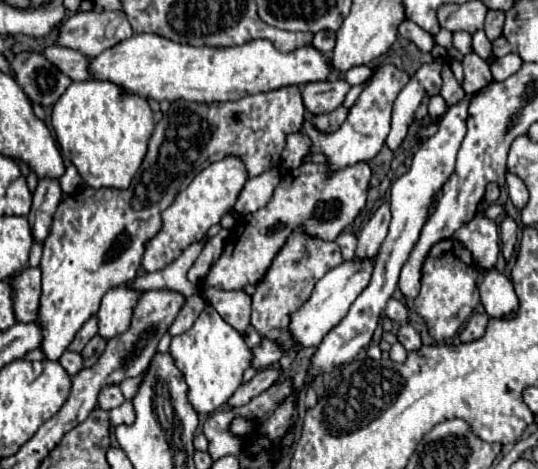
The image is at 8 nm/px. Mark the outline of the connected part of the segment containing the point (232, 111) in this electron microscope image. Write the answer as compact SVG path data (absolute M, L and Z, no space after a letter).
M297 86L251 94L235 102L189 104L189 116L187 116L187 100L177 100L171 104L165 116L157 122L155 132L149 140L147 156L127 190L83 188L77 194L63 196L61 204L57 206L53 214L51 232L43 244L45 258L41 258L43 294L41 294L41 308L39 308L39 324L43 326L41 350L47 354L47 358L49 360L61 358L61 354L69 348L69 344L73 342L83 322L87 322L87 318L97 314L101 298L105 296L107 290L135 280L137 270L141 268L143 250L147 242L163 226L161 212L167 210L167 206L171 206L171 202L175 200L175 194L179 190L185 190L189 182L205 166L233 154L245 160L251 178L271 170L273 166L277 168L281 162L281 150L285 146L287 134L297 132L303 126L303 122L305 122L305 106Z

